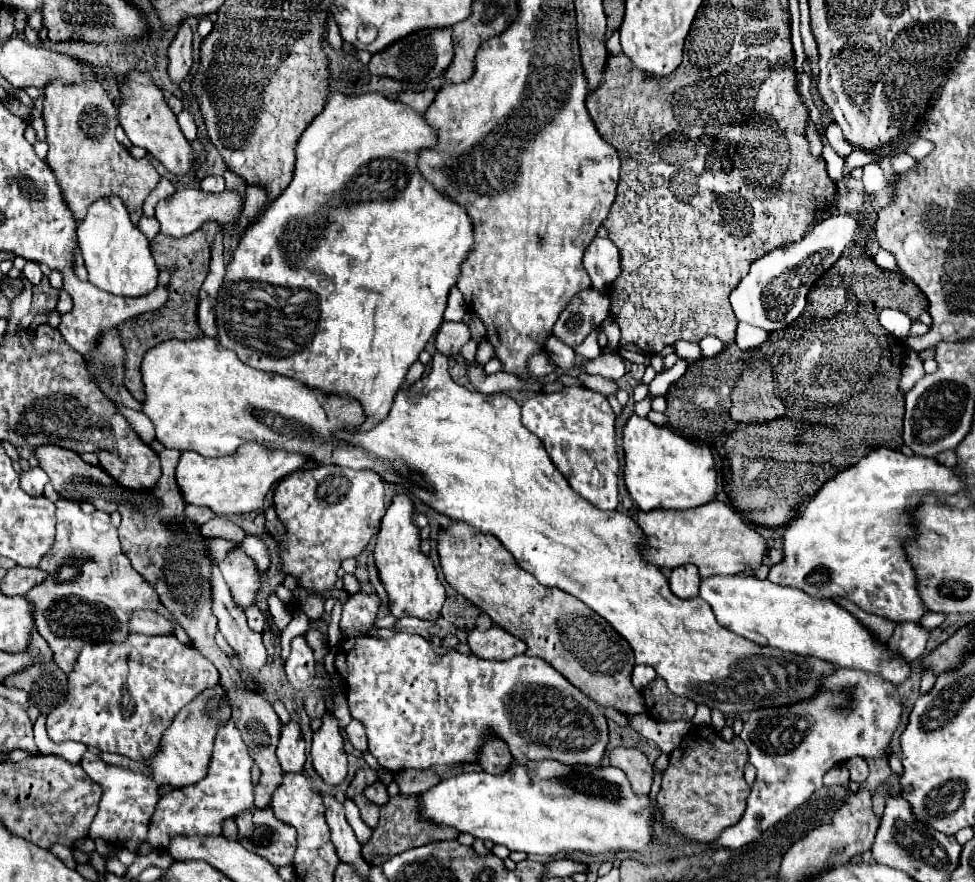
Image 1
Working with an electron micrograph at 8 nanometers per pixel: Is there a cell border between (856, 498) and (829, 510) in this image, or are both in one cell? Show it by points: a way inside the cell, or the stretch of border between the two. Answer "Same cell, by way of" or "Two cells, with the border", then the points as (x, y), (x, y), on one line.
Same cell, by way of (850, 505)

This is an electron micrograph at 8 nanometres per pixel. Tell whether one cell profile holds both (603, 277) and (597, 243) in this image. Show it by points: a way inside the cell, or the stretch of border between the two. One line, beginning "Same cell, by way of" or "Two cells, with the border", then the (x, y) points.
Same cell, by way of (605, 259)

